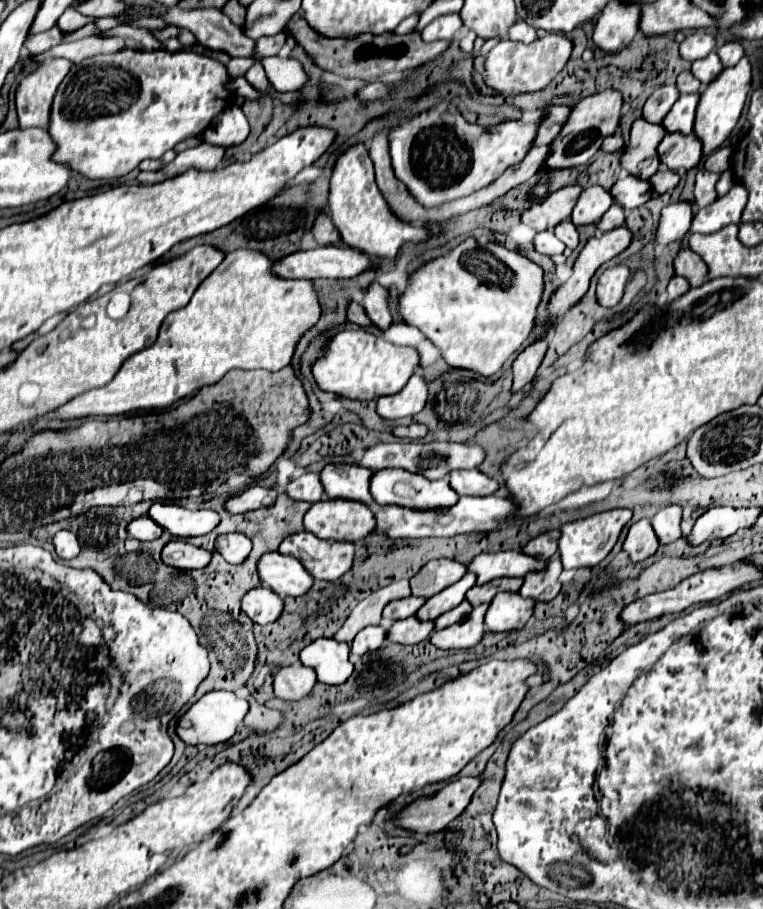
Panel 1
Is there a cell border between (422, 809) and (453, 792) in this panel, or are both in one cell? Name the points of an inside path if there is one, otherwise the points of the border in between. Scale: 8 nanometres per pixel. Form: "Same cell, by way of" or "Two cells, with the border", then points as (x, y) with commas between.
Same cell, by way of (437, 806)

